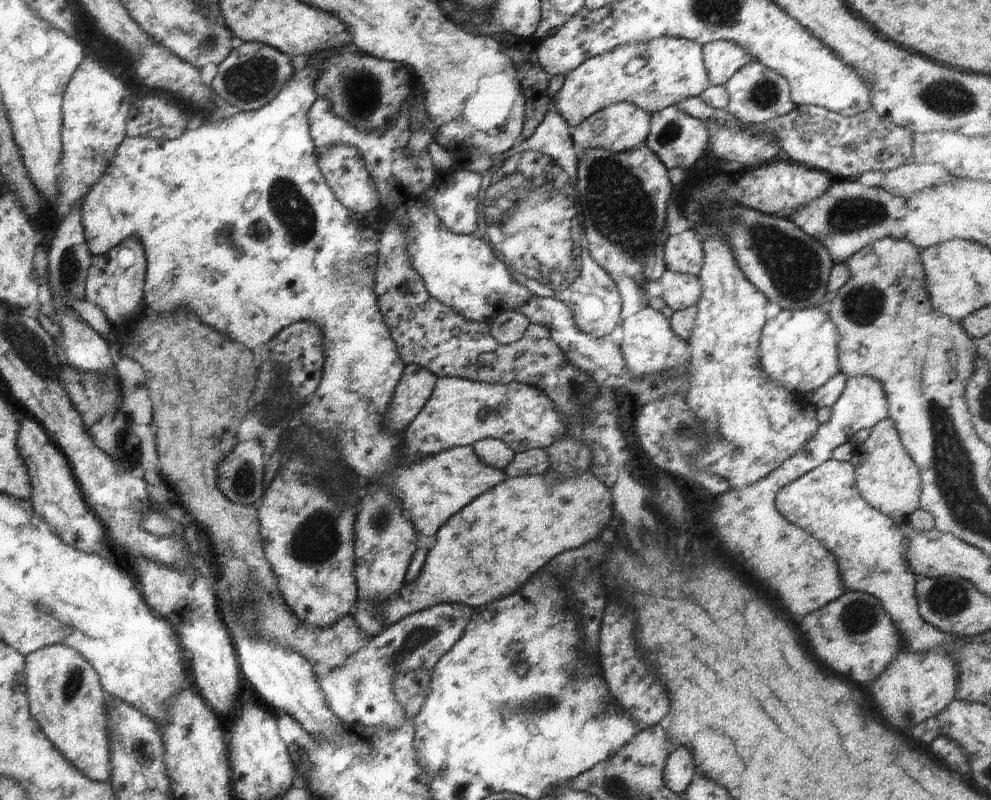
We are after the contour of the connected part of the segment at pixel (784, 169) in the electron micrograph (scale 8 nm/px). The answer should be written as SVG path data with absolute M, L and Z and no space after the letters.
M784 157L761 163L753 168L740 171L743 176L737 180L741 190L739 200L742 206L768 215L781 214L786 216L796 208L818 199L830 187L831 178L823 171L807 168Z

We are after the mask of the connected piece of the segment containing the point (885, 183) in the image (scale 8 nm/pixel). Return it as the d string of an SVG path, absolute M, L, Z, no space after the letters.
M910 161L883 173L880 187L893 196L905 197L906 199L924 188L951 181L948 172L933 163L913 163Z

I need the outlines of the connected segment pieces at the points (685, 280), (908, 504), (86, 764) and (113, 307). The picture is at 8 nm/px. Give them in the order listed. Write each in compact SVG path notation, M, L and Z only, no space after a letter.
M667 269L657 283L662 288L660 297L673 312L694 307L702 291L696 276L674 273Z
M888 416L870 428L867 439L860 445L854 445L848 461L855 473L858 493L875 510L892 519L896 516L905 519L918 508L920 495L918 470L901 446L898 432Z
M47 645L24 656L24 677L27 706L42 733L88 779L108 782L111 768L105 692L91 665L75 649Z
M133 237L120 240L100 255L92 255L84 280L84 299L95 304L109 323L131 322L144 308L141 286L145 274L145 257L140 242Z

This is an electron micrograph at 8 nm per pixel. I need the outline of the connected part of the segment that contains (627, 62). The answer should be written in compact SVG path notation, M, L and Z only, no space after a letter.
M662 36L653 40L639 41L637 44L614 46L611 50L589 57L564 74L561 88L549 100L551 107L563 117L563 120L566 120L568 126L575 126L590 114L610 104L631 103L651 114L676 105L686 98L697 97L710 85L702 63L702 46L695 41Z

